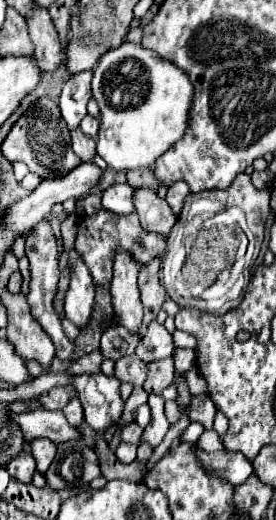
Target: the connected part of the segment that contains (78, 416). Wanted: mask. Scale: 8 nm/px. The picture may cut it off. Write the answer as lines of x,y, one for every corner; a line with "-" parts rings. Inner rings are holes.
77,398
70,400
62,411
66,413
66,417
70,419
70,423
72,423
76,429
78,429
80,424
84,421
83,409

